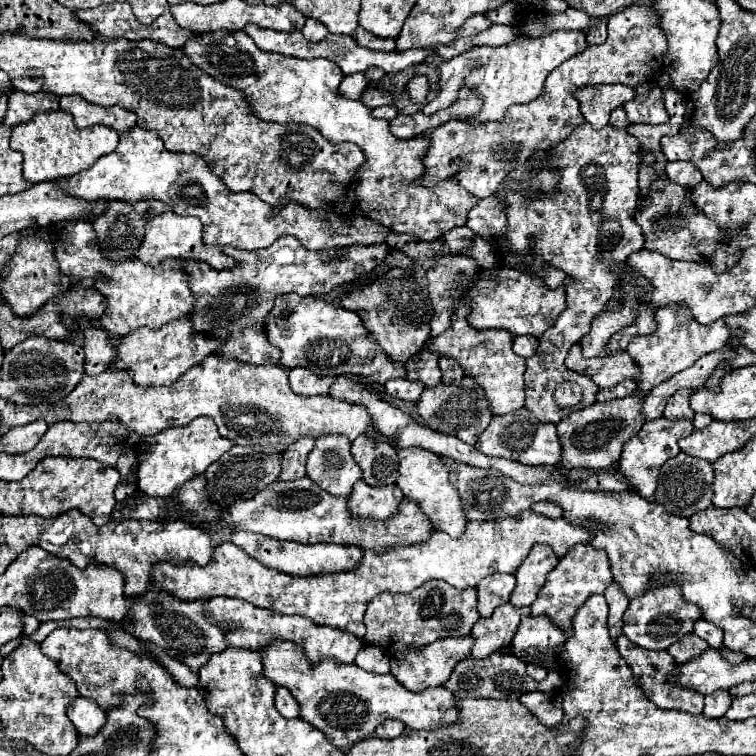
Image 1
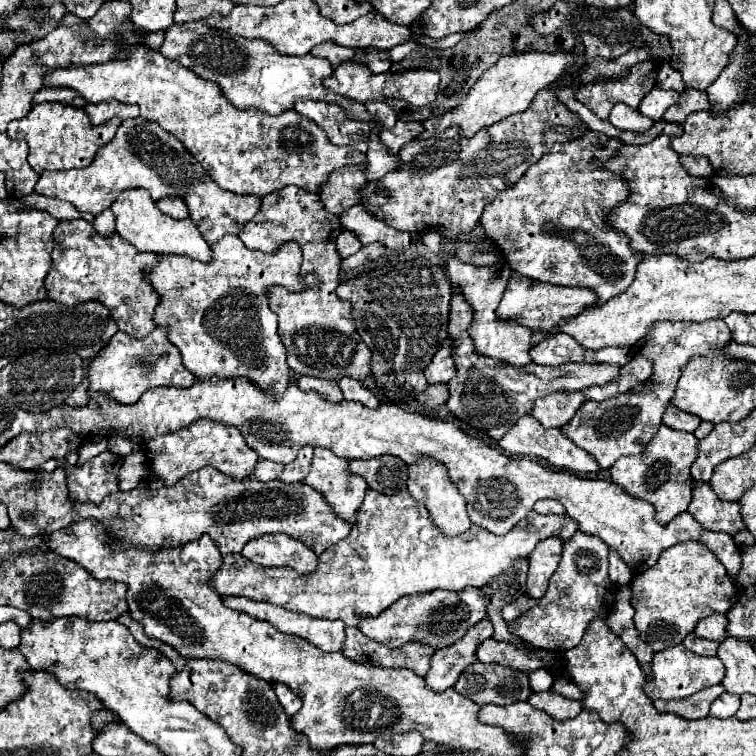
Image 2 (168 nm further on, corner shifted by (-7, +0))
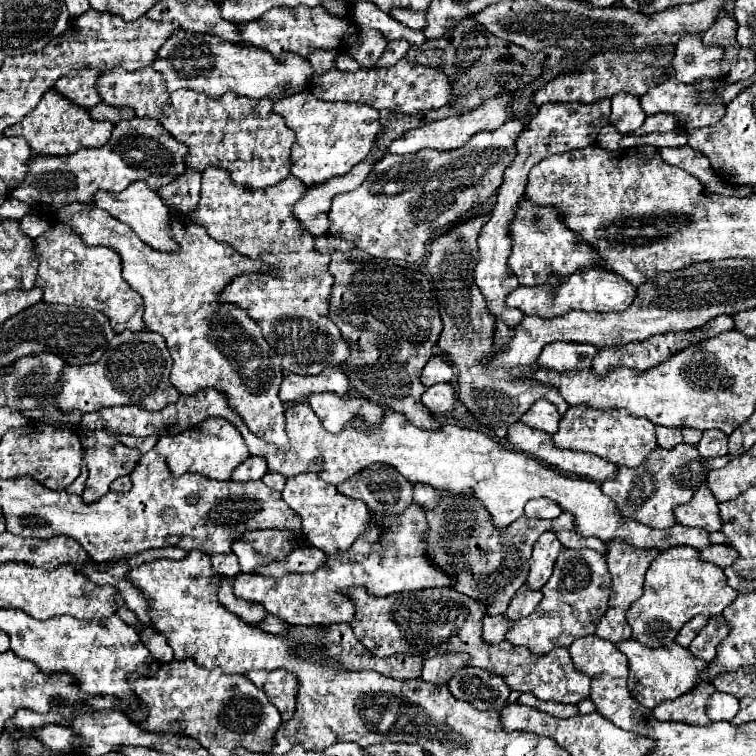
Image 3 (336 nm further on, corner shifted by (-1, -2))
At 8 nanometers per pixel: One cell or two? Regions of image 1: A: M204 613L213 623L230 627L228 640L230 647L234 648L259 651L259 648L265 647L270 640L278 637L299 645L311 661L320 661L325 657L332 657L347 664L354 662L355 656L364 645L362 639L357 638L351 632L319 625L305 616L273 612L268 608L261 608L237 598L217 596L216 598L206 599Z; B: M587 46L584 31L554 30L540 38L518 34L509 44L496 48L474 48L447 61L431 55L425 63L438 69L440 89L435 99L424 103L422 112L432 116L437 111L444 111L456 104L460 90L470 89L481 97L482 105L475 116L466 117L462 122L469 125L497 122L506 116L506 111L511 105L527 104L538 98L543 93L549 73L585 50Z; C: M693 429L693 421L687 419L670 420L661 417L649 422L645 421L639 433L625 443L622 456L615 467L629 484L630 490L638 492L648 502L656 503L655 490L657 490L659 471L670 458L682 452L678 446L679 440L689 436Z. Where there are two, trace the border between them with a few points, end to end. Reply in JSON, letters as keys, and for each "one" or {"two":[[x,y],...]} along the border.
{"A":"one","B":"one","C":"one"}

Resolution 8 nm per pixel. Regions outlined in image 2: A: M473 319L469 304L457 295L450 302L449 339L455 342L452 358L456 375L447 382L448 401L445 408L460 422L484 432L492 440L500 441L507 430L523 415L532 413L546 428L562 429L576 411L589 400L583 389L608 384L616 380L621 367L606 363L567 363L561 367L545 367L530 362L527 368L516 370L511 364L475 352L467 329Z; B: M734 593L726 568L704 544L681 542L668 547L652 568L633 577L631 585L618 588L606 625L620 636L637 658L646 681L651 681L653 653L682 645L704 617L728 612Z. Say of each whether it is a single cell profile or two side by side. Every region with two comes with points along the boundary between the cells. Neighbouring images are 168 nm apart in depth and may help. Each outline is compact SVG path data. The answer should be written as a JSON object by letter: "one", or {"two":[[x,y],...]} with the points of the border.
{"A":{"two":[[582,391],[559,390],[540,396],[532,404],[531,412]]},"B":{"two":[[629,586],[631,607],[634,610],[632,616],[633,625],[637,635],[653,652]]}}

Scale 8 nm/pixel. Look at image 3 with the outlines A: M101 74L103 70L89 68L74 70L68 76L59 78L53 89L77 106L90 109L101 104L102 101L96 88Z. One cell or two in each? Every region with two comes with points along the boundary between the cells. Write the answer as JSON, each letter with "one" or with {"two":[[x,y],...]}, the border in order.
{"A":"one"}

